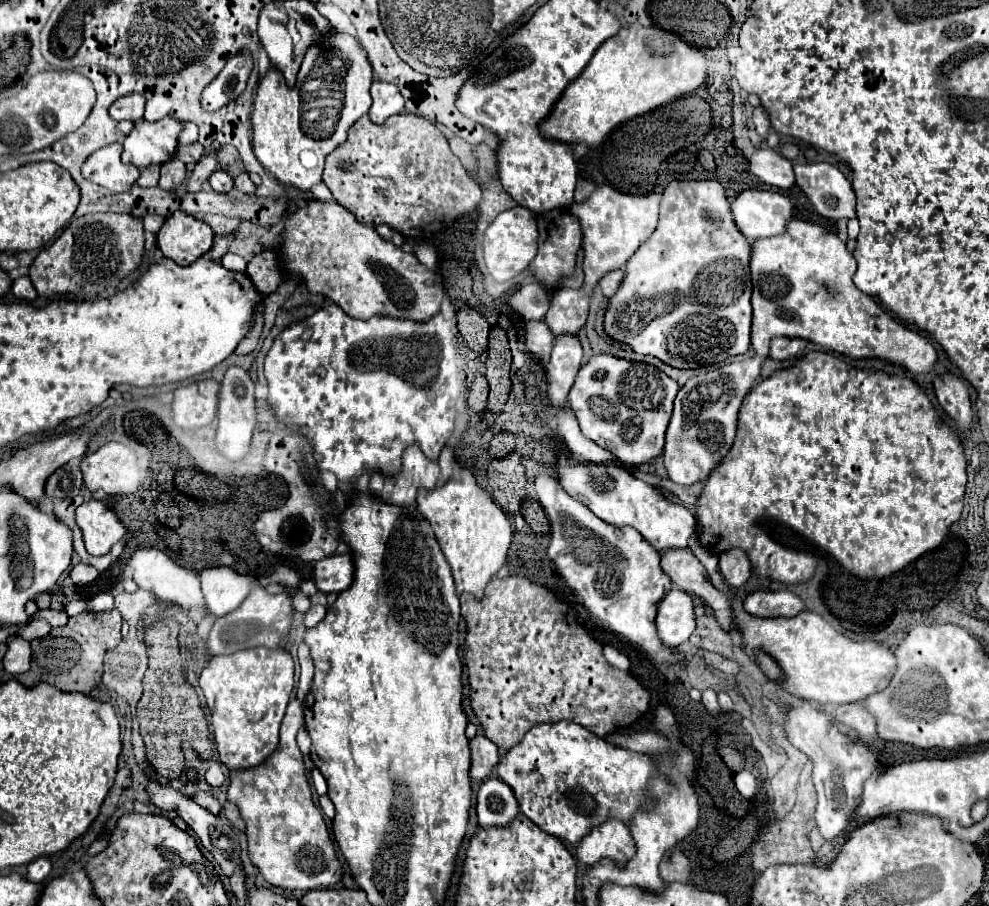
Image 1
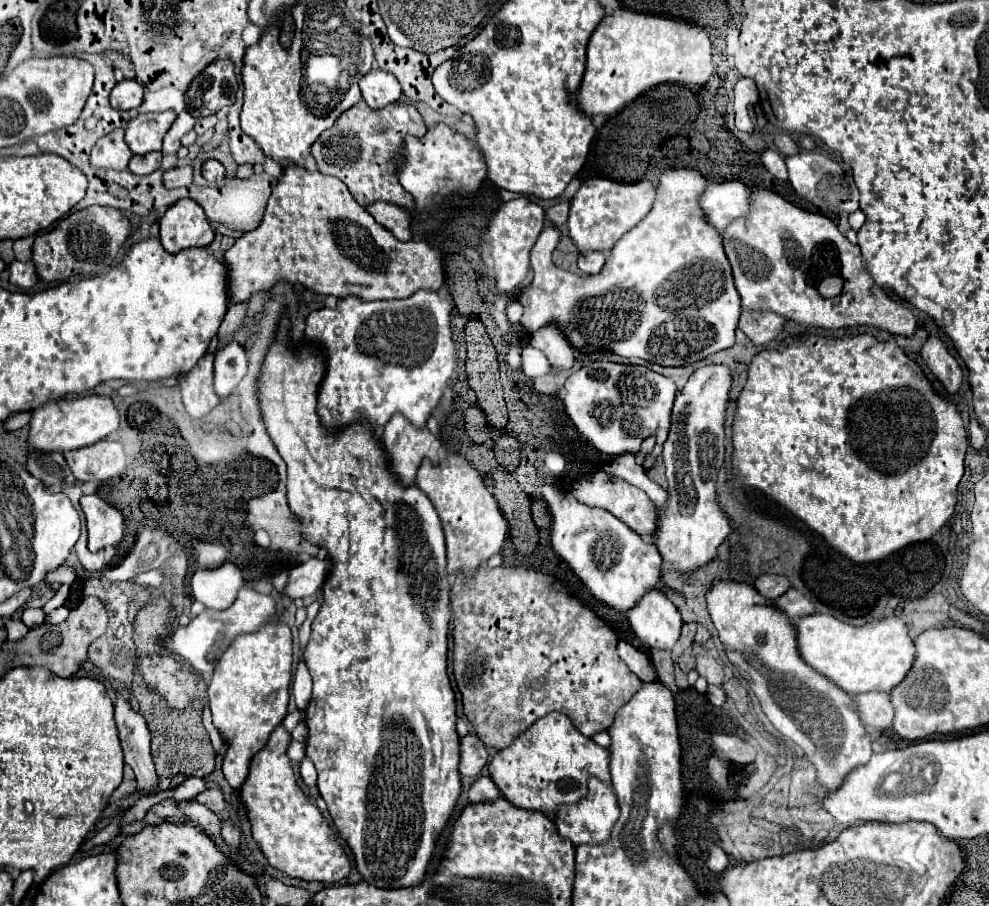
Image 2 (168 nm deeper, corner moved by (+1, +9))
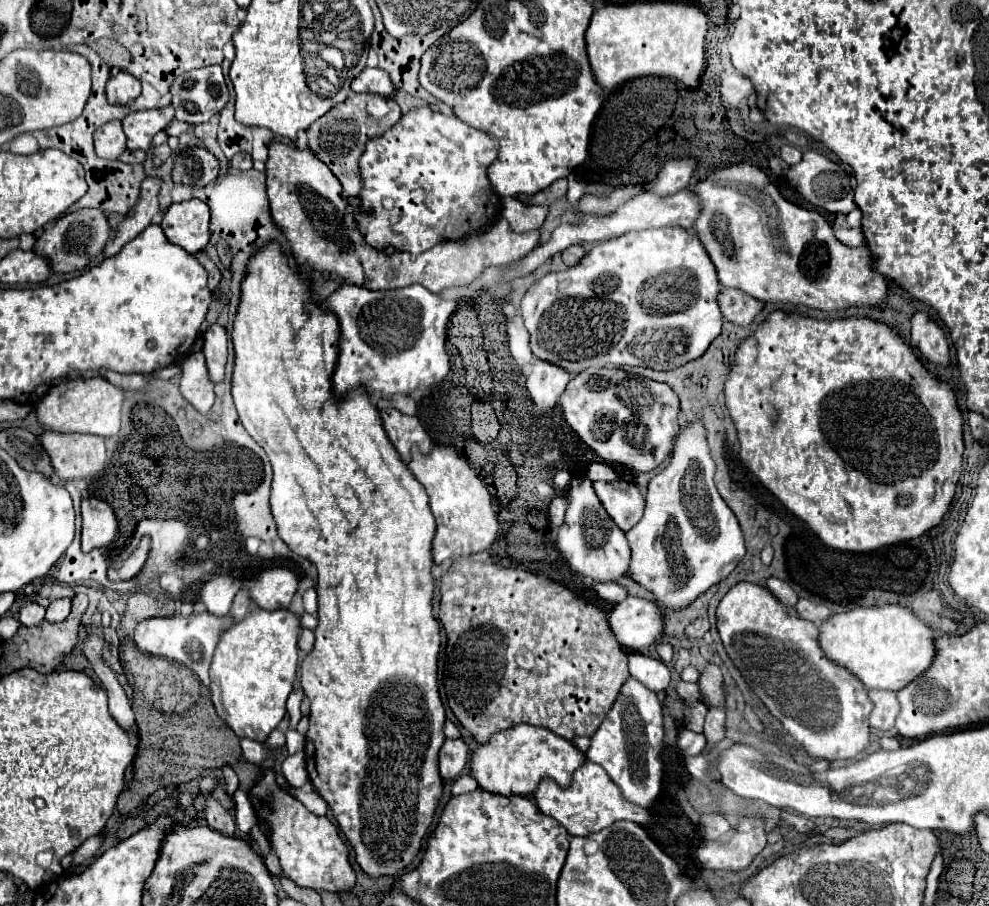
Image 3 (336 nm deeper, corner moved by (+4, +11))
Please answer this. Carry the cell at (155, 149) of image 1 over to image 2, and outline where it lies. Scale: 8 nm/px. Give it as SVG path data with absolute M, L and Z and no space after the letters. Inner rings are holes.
M140 113L126 127L126 143L134 155L146 155L162 149L162 139L174 123L176 113Z

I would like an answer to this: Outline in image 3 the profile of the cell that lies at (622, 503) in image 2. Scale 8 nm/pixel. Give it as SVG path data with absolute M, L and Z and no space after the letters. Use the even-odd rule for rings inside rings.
M595 481L595 493L609 517L621 531L629 531L643 515L645 499L635 483L627 481Z

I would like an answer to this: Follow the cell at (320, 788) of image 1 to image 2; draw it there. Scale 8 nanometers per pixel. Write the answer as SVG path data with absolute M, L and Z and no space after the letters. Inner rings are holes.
M304 757L302 763L300 763L300 777L302 777L302 781L304 781L308 787L316 787L318 775L316 775L314 763L312 763L308 757Z

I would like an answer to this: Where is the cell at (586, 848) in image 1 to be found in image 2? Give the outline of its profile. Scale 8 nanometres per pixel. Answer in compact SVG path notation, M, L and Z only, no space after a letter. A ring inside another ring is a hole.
M592 777L590 779L590 787L588 787L588 797L582 799L578 805L562 807L558 811L558 815L556 815L556 827L558 827L558 833L564 839L570 839L574 845L606 843L610 839L614 823L618 821L618 815L620 815L620 807L618 807L614 789L608 787L608 785L604 785L596 777Z

